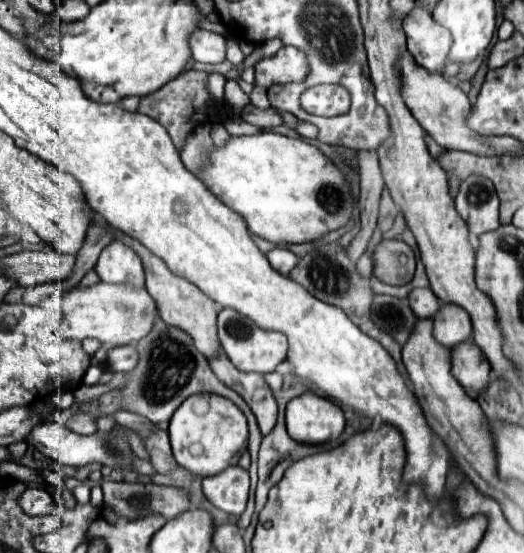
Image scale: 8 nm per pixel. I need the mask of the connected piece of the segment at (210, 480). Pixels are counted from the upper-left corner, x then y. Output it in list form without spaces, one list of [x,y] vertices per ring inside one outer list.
[[[234,465],[234,467],[228,467],[226,471],[222,471],[218,475],[204,477],[202,489],[204,489],[206,499],[214,507],[218,507],[230,515],[240,517],[246,509],[250,477],[248,477],[246,469]]]

